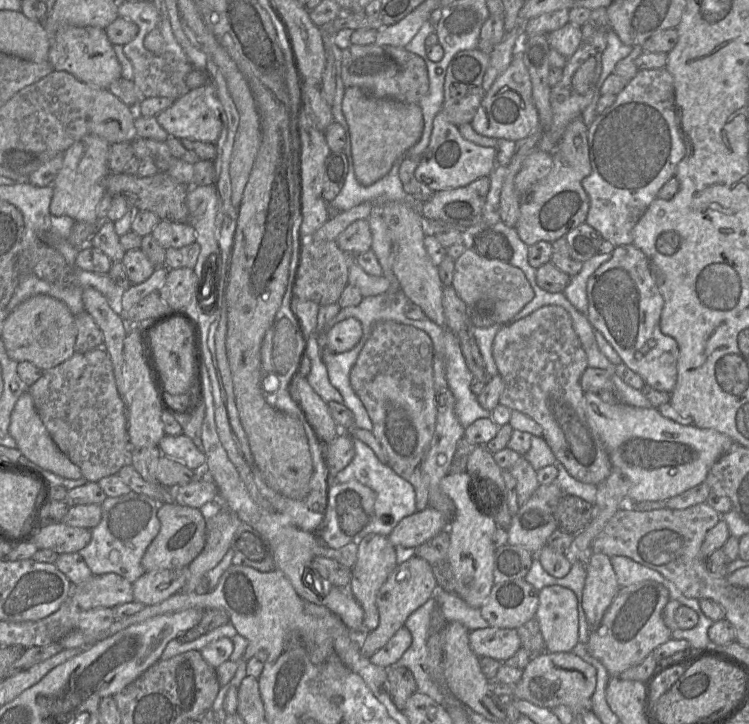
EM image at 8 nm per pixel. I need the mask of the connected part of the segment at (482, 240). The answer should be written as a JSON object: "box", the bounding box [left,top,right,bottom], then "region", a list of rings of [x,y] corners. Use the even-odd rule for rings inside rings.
{"box":[468,229,513,262],"region":[[[486,229],[468,241],[470,248],[484,258],[510,262],[513,256],[513,248],[506,236],[494,229]]]}

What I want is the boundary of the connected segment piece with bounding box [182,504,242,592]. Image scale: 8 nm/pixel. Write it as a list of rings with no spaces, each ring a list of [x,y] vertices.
[[[211,506],[205,513],[206,541],[198,556],[188,565],[188,580],[182,591],[195,592],[206,573],[214,568],[231,548],[233,536],[242,523],[225,506]]]

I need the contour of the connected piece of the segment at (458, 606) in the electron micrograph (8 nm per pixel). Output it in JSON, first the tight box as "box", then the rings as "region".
{"box":[432,587,490,631],"region":[[[438,587],[432,598],[447,622],[459,622],[469,631],[490,627],[480,609],[469,606],[457,594]]]}

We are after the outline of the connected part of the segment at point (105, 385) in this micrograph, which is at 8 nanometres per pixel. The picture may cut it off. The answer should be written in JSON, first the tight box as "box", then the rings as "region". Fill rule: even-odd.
{"box":[27,347,130,483],"region":[[[103,347],[84,353],[75,352],[59,365],[43,370],[43,375],[28,387],[27,392],[32,396],[35,408],[51,438],[71,462],[79,467],[83,478],[97,483],[103,477],[116,475],[129,463],[130,442],[125,405],[116,387],[111,360]]]}

